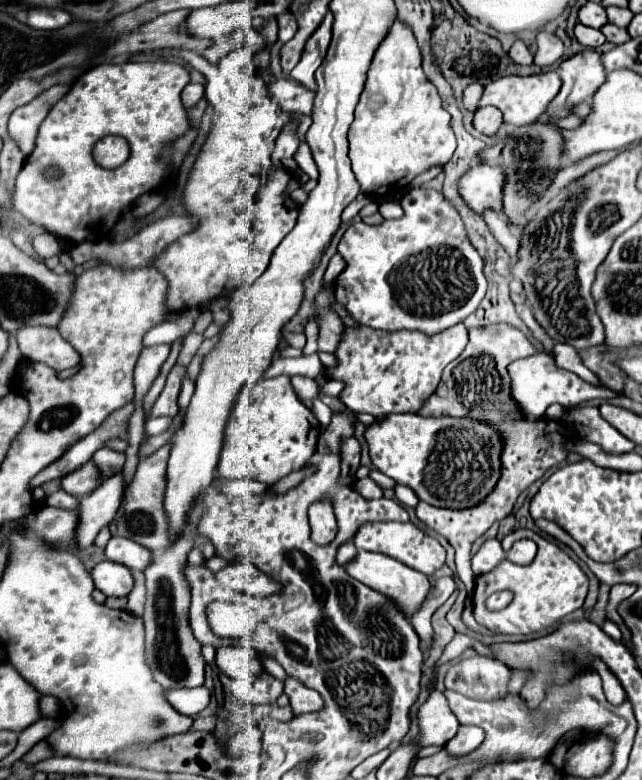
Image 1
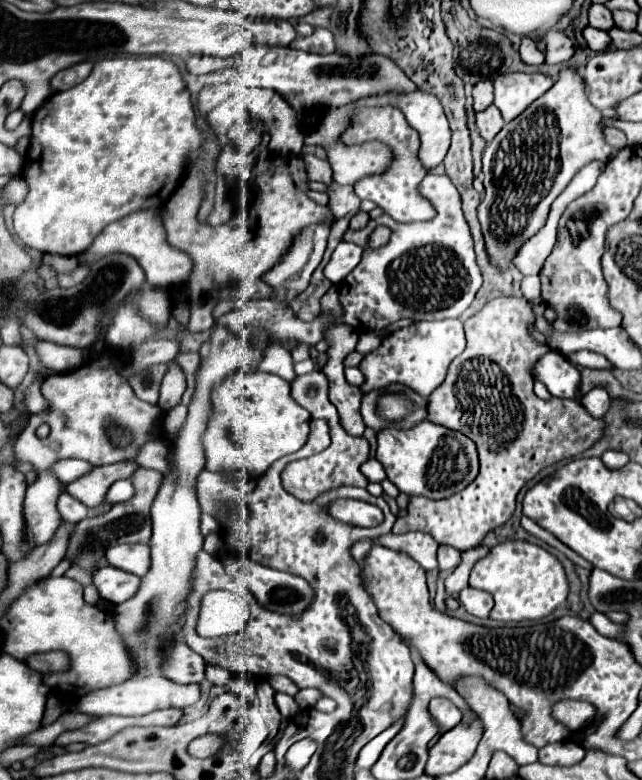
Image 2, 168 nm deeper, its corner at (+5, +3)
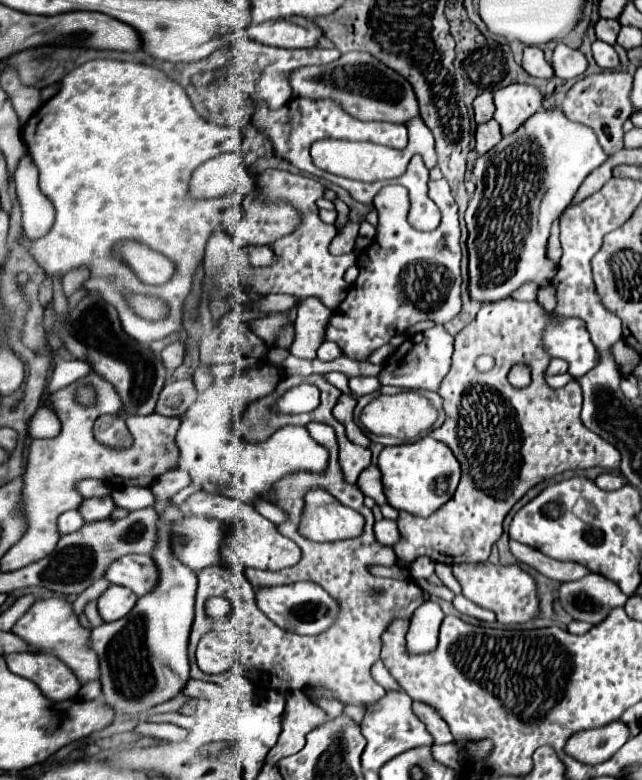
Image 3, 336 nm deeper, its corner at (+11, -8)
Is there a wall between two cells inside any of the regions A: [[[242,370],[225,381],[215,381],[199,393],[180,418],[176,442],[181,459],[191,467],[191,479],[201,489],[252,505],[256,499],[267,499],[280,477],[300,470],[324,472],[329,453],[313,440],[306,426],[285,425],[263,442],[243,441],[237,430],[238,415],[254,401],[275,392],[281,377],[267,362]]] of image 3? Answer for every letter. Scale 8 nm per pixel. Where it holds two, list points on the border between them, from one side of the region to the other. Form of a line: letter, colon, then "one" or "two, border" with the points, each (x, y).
A: one

